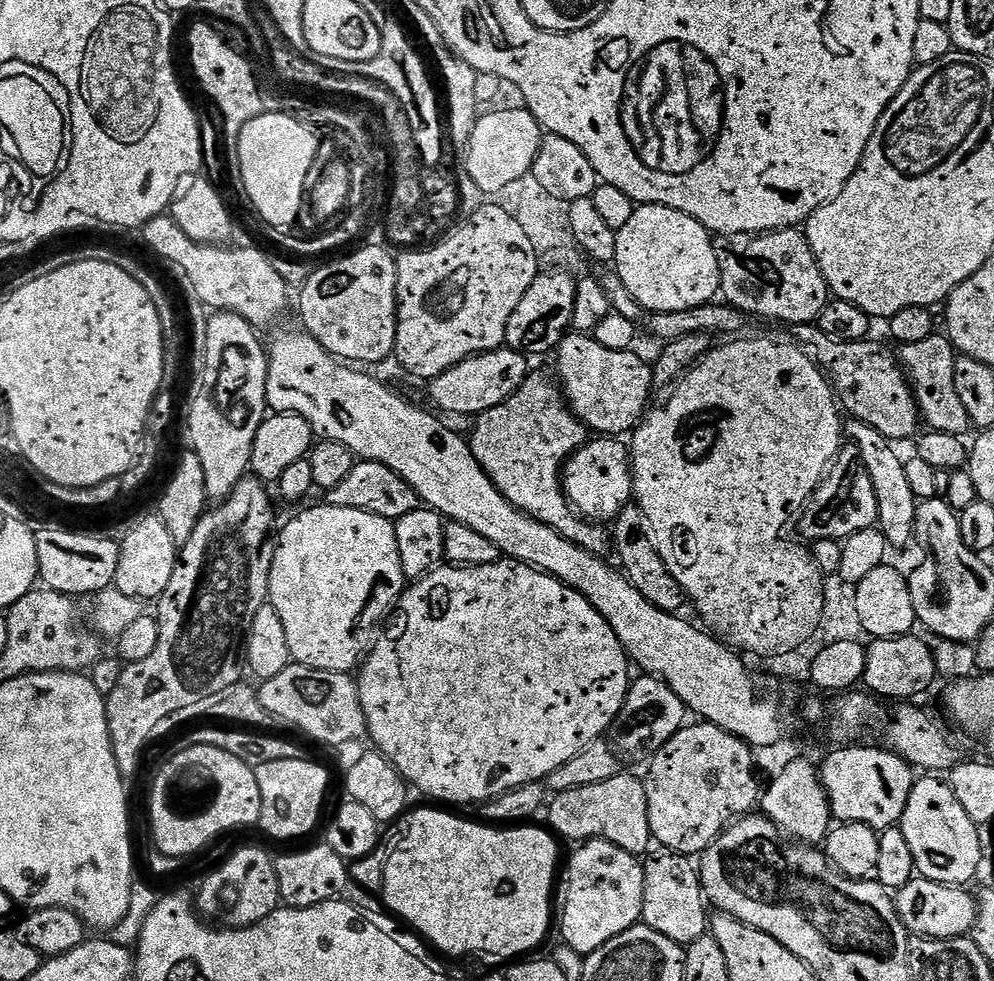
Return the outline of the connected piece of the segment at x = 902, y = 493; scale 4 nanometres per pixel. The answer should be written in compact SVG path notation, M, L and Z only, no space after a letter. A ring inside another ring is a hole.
M849 419L846 436L860 451L866 470L870 470L870 482L874 482L874 498L878 498L878 527L893 549L904 548L913 543L916 534L917 499L910 482L906 479L904 460L895 452L893 441L887 440L878 430L860 420Z

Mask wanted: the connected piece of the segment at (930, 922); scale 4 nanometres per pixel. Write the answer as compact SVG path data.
M914 878L905 888L899 889L895 893L896 913L900 916L900 921L909 933L916 938L927 938L930 940L955 940L964 938L971 933L976 925L976 914L978 911L978 900L975 895L968 893L969 889L955 884L939 884L933 880Z

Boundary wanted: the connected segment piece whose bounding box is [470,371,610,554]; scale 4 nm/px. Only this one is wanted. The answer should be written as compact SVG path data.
M533 371L506 402L475 417L470 435L474 458L506 499L530 518L558 530L562 538L597 554L607 553L610 536L599 523L586 520L568 502L562 483L565 464L590 439L589 429L566 403L559 383L551 375Z

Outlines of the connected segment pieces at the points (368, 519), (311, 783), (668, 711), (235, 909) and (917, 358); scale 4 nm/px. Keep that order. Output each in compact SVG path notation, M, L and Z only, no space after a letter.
M321 502L317 508L298 513L285 528L283 525L279 529L274 562L270 566L268 600L278 610L278 618L282 618L286 646L290 646L292 660L297 664L331 672L351 673L359 669L362 657L373 643L372 631L385 623L405 587L396 525L378 514Z
M301 758L257 764L254 771L262 794L259 831L276 840L296 840L315 830L328 796L328 772L322 765Z
M640 674L637 680L635 677L629 683L626 702L610 729L612 750L625 761L651 761L656 751L666 746L666 742L670 742L670 738L674 738L674 734L678 734L678 730L685 727L684 716L686 717L686 709L682 698L674 694L674 690L665 680L659 676Z
M240 848L221 868L214 869L205 878L204 885L200 888L198 912L205 921L215 922L224 928L249 928L251 924L262 922L262 918L266 918L271 912L276 911L281 904L275 859L271 855L268 857L260 848Z
M933 334L930 338L922 338L922 342L903 345L899 351L899 363L916 394L916 406L920 410L923 423L928 424L927 427L933 432L963 437L964 431L970 428L970 421L966 406L962 406L962 398L958 398L958 390L954 386L957 353L947 335Z

